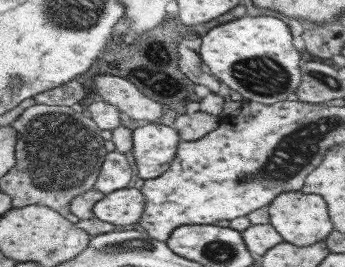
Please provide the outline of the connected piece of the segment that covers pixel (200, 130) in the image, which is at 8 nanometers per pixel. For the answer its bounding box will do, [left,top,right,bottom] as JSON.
[171,111,221,141]

